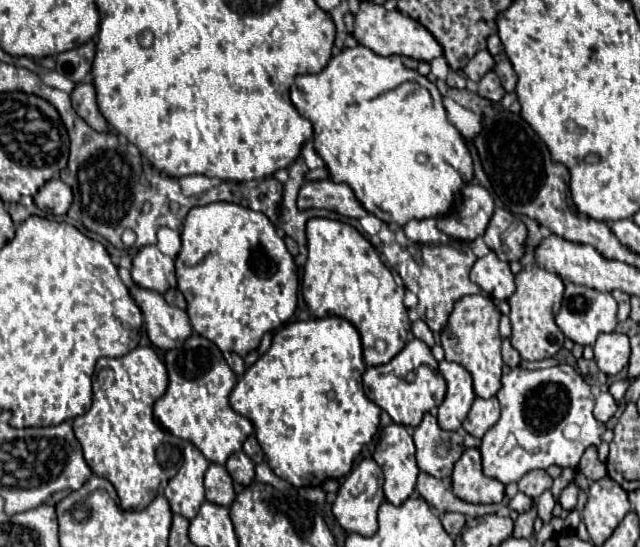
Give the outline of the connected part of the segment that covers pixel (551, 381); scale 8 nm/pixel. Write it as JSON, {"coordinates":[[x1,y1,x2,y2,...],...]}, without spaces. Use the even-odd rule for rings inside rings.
{"coordinates":[[559,364,543,370,525,370,513,368,503,376,503,386,497,392,501,404,499,422,483,436,481,456,483,456,483,474,495,478,503,484,517,482,523,474,531,470,547,470,549,466,577,470,581,456,589,446,601,444,601,434,607,430,603,422,593,416,595,396,589,384,575,372,569,364],[567,424,579,426,577,438,565,438,563,430],[509,434,515,436,517,446,511,452,503,452,505,440]]}

